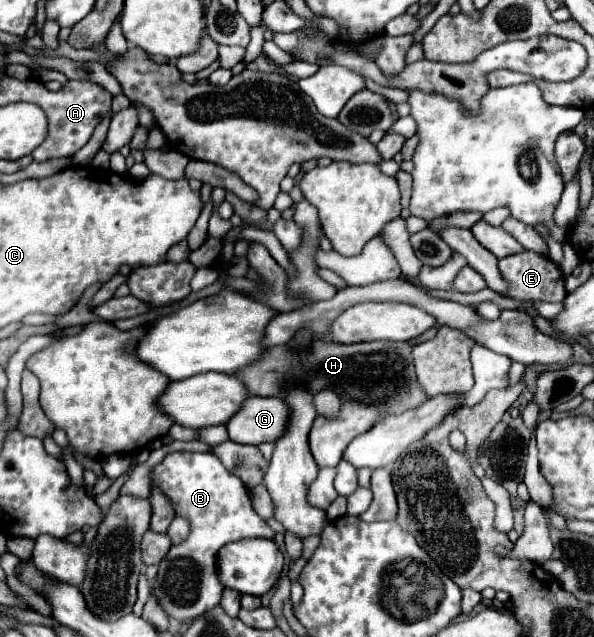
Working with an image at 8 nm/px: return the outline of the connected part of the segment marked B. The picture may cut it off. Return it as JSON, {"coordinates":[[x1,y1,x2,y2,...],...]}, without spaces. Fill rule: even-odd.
{"coordinates":[[174,451,168,453,150,473,152,487,158,487,172,501,178,517,188,519,190,535,184,543,172,545,160,563,154,581,154,595,166,613,178,621,192,621,206,609,220,603,224,585,218,579,216,555,218,549,234,539,266,537,272,539,274,531,264,519,258,517,250,503,248,489,234,477,214,453]]}

